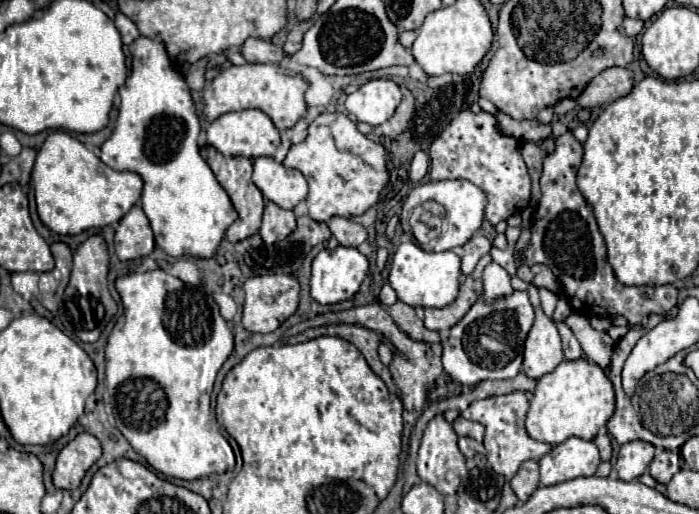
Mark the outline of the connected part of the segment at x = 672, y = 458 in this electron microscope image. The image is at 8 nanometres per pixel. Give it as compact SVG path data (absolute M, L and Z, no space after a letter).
M661 449L661 451L657 451L655 459L651 461L649 473L651 473L651 477L653 477L655 481L667 483L679 469L681 469L681 459L679 459L679 455L673 453L673 451Z

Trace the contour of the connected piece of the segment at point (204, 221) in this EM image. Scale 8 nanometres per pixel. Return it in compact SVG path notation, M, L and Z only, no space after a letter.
M139 37L129 45L133 73L119 89L121 105L117 115L117 125L113 135L101 147L101 161L115 171L133 171L143 179L143 195L141 207L151 223L155 233L155 245L161 247L171 257L199 257L211 259L225 237L227 227L235 221L235 207L231 207L231 199L203 157L199 155L197 135L199 135L199 117L195 115L195 103L191 99L189 87L183 81L183 75L175 69L171 59L165 53L165 47L153 39Z

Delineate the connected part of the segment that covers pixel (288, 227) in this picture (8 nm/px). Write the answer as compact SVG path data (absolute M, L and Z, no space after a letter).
M269 201L263 211L263 225L259 229L259 235L269 245L285 239L295 229L295 225L297 223L295 223L293 211L283 211L281 207Z

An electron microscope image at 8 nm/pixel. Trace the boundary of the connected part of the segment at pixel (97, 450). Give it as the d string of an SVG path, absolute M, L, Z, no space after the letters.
M79 433L69 441L59 457L53 471L53 483L57 489L77 489L87 469L101 457L101 443L89 433Z

